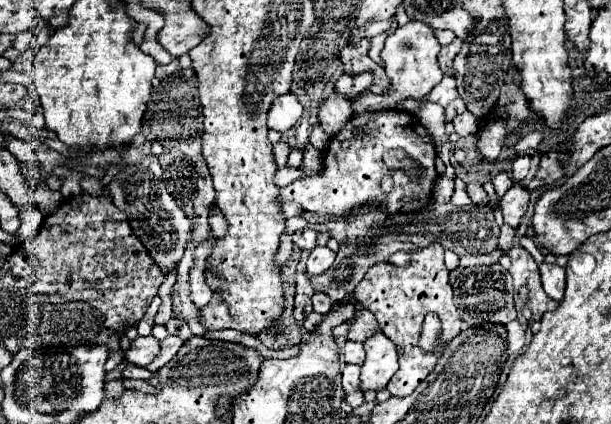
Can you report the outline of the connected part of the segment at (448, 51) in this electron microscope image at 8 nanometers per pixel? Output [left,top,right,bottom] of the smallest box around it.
[439,38,463,76]

